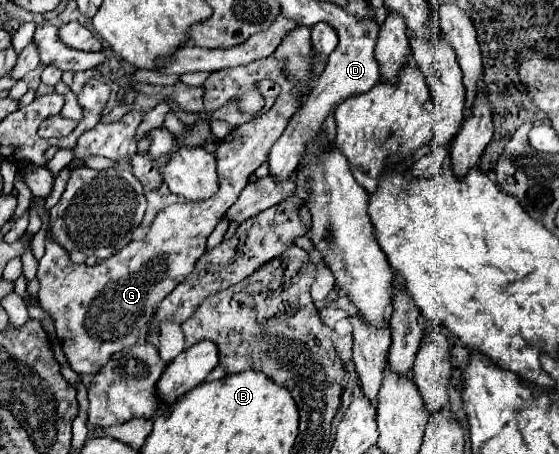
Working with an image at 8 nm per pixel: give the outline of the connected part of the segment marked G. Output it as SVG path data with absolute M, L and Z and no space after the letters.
M263 58L247 66L211 72L205 82L203 100L207 114L213 114L235 96L255 96L253 84L263 78L269 78L281 86L281 94L267 112L253 116L251 121L241 126L235 126L225 138L215 142L219 174L219 190L215 196L167 206L157 214L143 240L129 242L117 254L95 266L73 264L61 246L49 238L45 240L45 256L39 260L37 270L37 280L41 286L39 304L53 318L57 340L77 374L95 374L113 358L115 352L137 344L137 338L145 332L149 318L153 316L153 306L157 306L193 270L197 258L201 258L205 252L207 236L237 200L255 168L267 160L271 146L283 134L289 118L301 108L301 98L293 84L285 80L279 64L281 62L273 58Z

